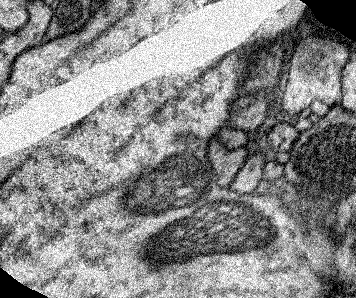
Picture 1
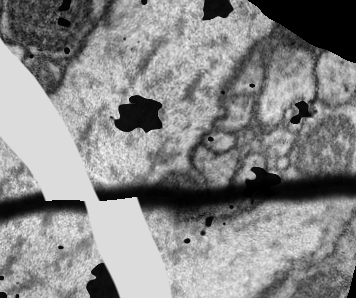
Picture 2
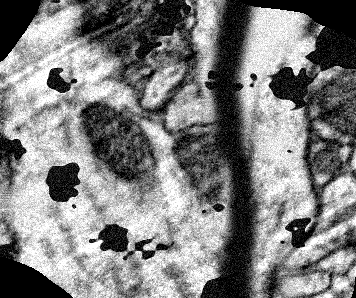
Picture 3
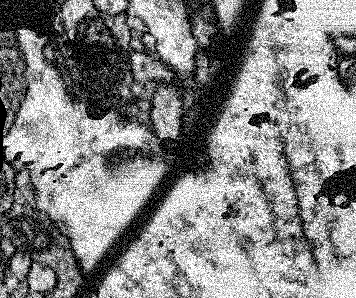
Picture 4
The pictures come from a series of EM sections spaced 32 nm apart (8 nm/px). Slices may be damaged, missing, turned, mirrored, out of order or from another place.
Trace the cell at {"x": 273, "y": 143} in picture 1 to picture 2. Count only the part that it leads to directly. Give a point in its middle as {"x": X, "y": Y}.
{"x": 278, "y": 139}

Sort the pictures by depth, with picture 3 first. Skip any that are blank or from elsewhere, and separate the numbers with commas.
3, 4, 2, 1

